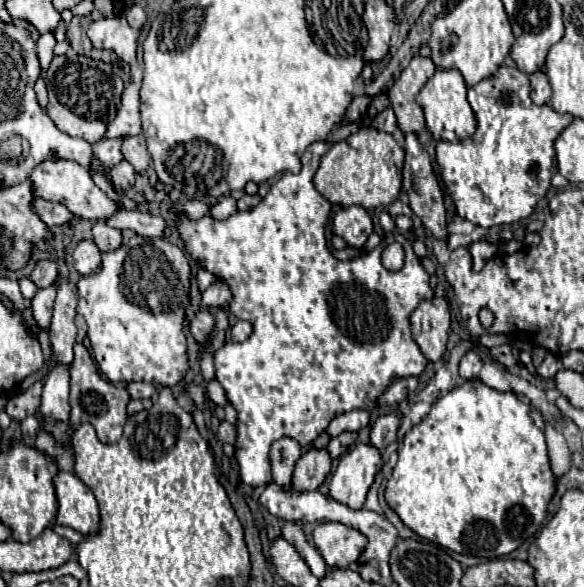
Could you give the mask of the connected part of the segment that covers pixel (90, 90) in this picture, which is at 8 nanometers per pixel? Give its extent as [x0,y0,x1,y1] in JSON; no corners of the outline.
[47,56,107,144]

